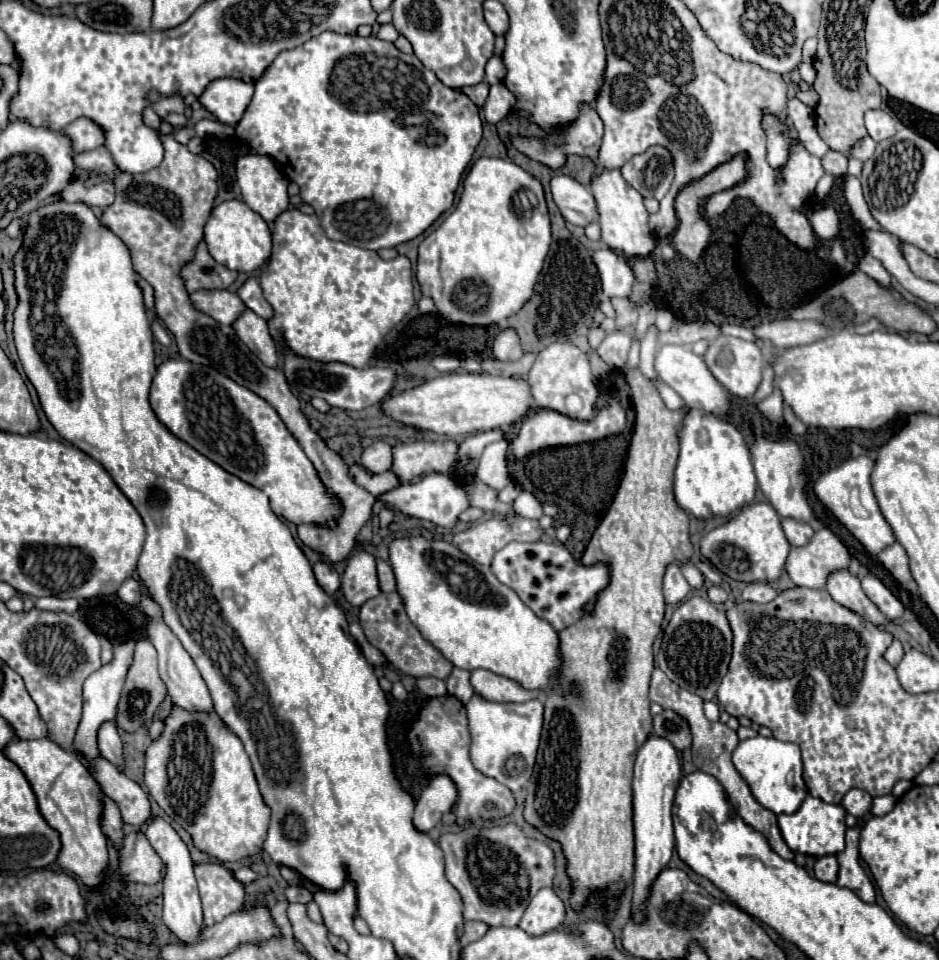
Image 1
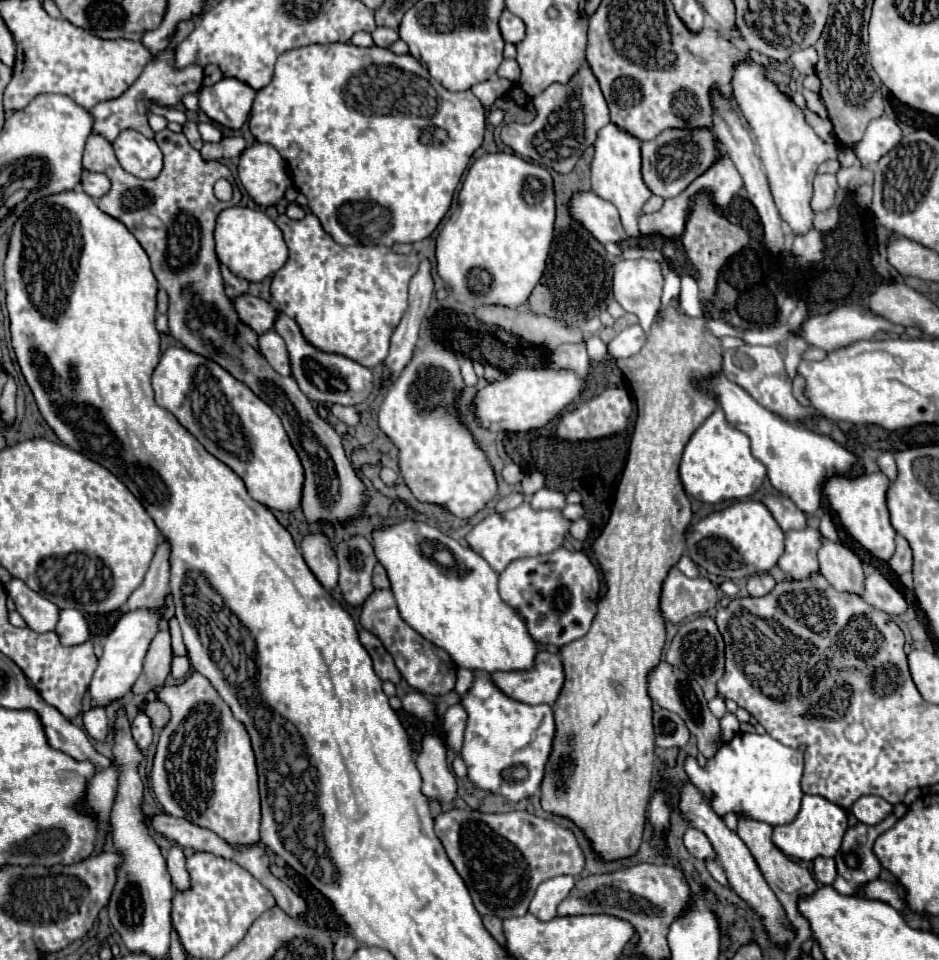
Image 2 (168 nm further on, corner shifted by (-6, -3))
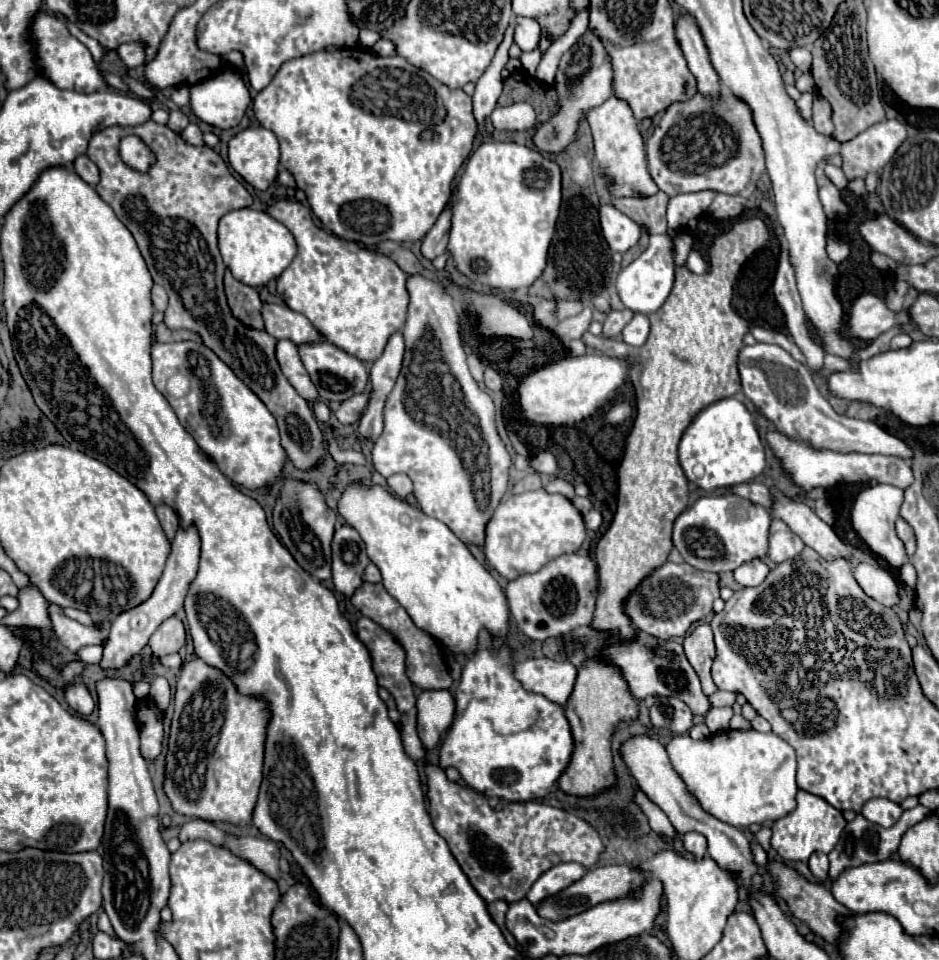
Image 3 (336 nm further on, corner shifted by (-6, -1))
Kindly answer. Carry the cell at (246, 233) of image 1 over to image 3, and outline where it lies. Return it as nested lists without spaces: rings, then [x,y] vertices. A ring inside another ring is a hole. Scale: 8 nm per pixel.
[[[252,208],[232,210],[220,220],[218,244],[224,264],[230,268],[234,278],[252,288],[264,286],[270,280],[278,278],[296,256],[296,240],[290,234],[290,230],[266,212]]]

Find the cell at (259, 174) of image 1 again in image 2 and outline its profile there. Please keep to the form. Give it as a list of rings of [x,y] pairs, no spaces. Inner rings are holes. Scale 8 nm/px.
[[[258,142],[242,152],[238,178],[248,196],[262,208],[276,206],[292,186],[286,162],[280,154],[270,144]]]

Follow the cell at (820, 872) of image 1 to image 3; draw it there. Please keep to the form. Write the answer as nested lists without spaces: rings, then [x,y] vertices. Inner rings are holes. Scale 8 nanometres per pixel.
[[[814,852],[808,860],[808,866],[812,870],[812,874],[818,880],[826,880],[828,878],[828,856],[824,852]]]

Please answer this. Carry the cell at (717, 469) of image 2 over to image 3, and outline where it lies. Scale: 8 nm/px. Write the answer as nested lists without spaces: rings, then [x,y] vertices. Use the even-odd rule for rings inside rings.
[[[734,396],[716,400],[702,408],[682,434],[678,446],[680,466],[690,482],[712,492],[740,482],[750,482],[762,474],[766,466],[766,452],[748,408]]]

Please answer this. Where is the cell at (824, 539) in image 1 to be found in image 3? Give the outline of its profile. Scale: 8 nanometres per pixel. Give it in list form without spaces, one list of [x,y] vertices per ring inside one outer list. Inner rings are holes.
[[[772,520],[770,534],[768,534],[768,558],[772,562],[784,562],[796,558],[804,550],[804,542],[782,522]]]

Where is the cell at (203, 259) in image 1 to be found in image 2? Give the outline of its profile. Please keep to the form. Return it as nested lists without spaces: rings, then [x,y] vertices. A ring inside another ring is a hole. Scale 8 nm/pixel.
[[[220,264],[220,272],[222,272],[222,278],[224,278],[224,292],[226,292],[226,296],[234,298],[234,296],[244,294],[248,290],[248,282],[240,280],[238,276],[234,276],[224,264]]]

